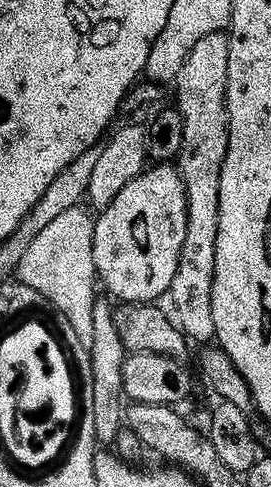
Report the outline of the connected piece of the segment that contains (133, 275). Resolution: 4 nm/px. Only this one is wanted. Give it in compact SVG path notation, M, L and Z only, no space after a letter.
M156 164L145 169L122 192L114 204L99 211L94 228L94 264L96 276L108 288L113 299L121 303L157 303L171 291L174 276L178 272L178 264L182 256L182 244L186 244L186 228L188 227L188 197L184 191L184 181L179 169L172 164Z

